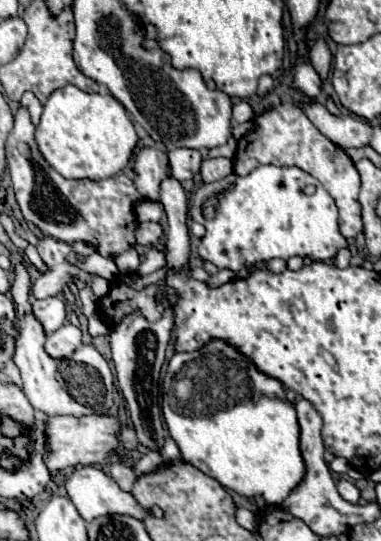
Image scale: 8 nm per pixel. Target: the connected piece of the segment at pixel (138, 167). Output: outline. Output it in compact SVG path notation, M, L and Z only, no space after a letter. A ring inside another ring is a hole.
M144 147L134 159L134 187L144 199L158 201L160 181L164 179L164 173L170 173L168 157L160 149Z

